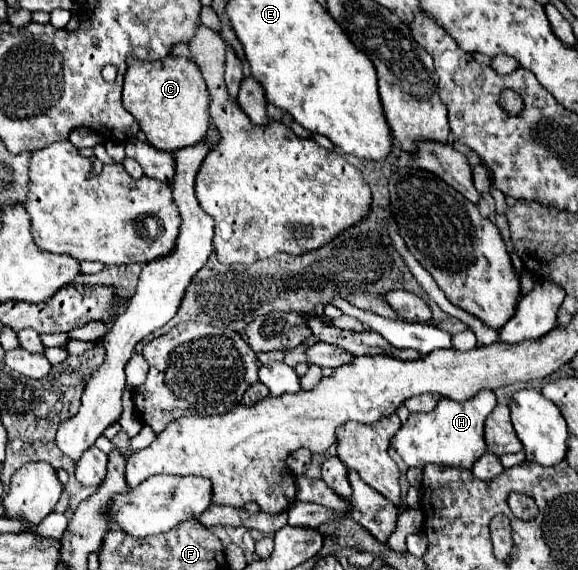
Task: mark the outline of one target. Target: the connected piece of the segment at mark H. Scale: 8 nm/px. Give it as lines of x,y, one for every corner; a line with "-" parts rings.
481,390
467,402
455,402
441,398
439,406
429,414
409,414
409,420
393,438
393,446
401,454
407,466
423,468
431,462
443,462
447,466
457,466
469,470
471,464
487,452
483,440
483,422
497,406
497,396
491,390

